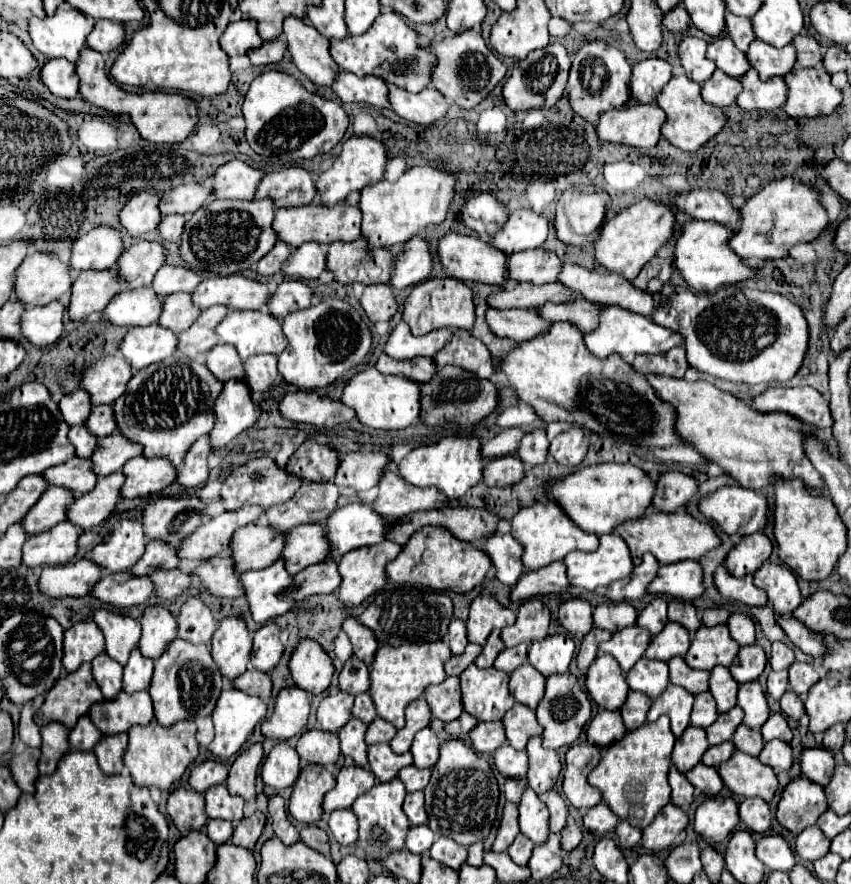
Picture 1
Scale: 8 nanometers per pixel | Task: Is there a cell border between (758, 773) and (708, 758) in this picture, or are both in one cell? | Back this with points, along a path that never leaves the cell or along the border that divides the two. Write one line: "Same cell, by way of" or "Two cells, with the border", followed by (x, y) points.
Two cells, with the border (718, 769), (720, 767), (720, 764), (727, 762), (734, 755), (734, 752), (737, 749)

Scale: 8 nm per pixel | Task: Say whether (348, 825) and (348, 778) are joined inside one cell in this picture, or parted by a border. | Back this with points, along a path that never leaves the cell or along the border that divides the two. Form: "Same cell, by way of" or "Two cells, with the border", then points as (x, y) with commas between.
Two cells, with the border (326, 816), (330, 815), (332, 812), (334, 812), (334, 810), (352, 807)

